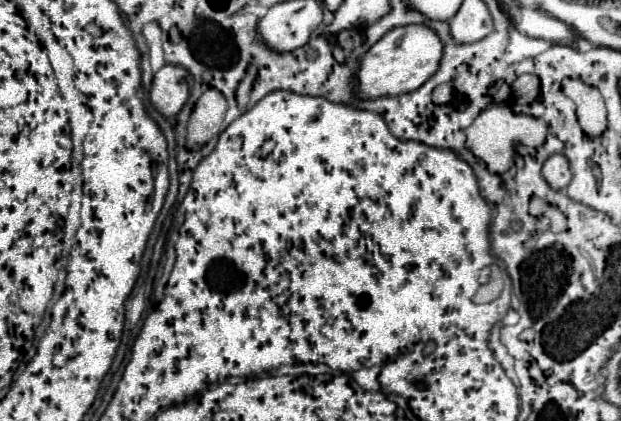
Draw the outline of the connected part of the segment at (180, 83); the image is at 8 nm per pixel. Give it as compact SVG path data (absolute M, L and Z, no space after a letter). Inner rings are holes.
M164 65L154 75L150 101L166 119L174 119L176 113L186 103L186 99L190 97L186 77L188 77L188 71L176 65Z

